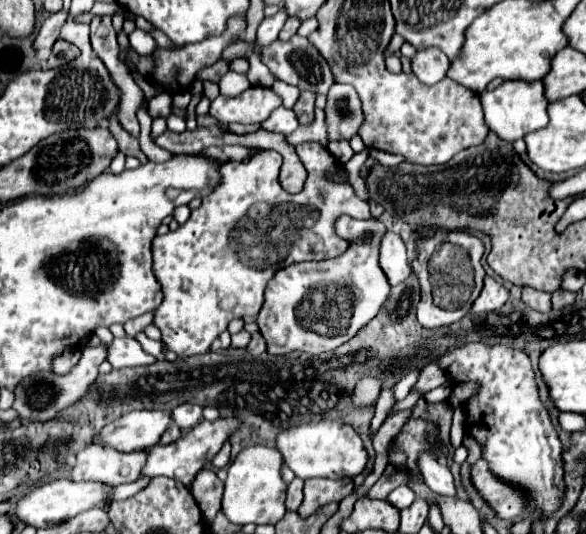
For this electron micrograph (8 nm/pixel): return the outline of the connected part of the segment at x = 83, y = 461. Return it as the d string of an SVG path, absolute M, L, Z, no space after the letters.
M90 443L78 453L78 461L72 469L74 481L104 481L110 485L132 483L140 477L142 467L146 465L148 451L130 451L122 453L112 447L102 447Z

